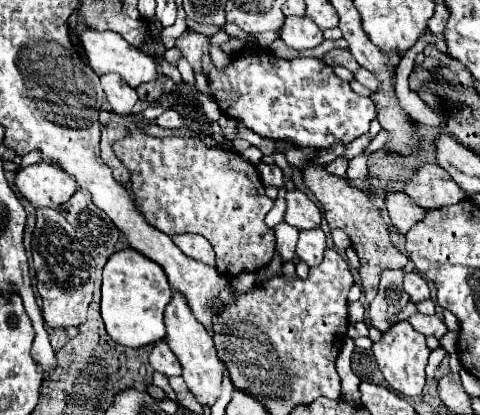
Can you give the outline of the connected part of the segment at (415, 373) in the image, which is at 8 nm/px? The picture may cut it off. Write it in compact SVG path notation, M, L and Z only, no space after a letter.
M398 322L394 324L388 332L382 334L380 342L372 344L372 352L374 358L378 362L378 368L382 370L386 382L390 384L390 388L394 392L400 392L406 398L416 398L422 394L424 388L424 368L428 364L428 356L430 356L430 348L426 346L426 338L422 334L418 334L410 322Z

